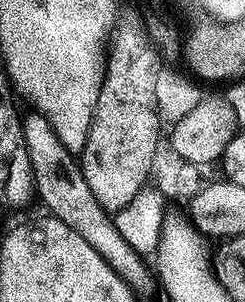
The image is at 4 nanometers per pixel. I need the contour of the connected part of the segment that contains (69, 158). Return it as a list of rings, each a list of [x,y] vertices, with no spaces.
[[[31,111],[31,114],[23,117],[23,134],[25,147],[29,151],[31,170],[35,176],[35,191],[38,200],[43,200],[44,207],[48,209],[46,212],[77,231],[119,276],[131,283],[145,280],[147,269],[139,258],[142,256],[121,237],[112,214],[103,208],[89,189],[76,154],[70,153],[65,143],[57,139],[57,131],[53,131],[42,113]]]

